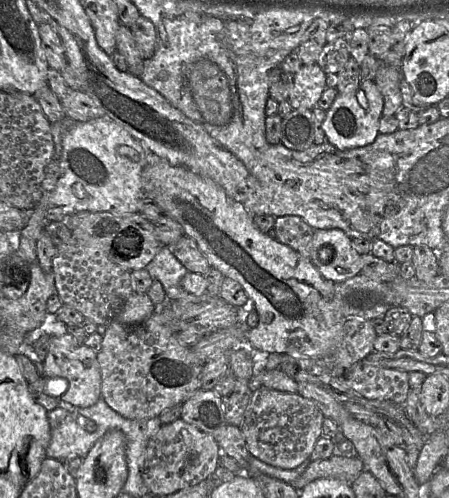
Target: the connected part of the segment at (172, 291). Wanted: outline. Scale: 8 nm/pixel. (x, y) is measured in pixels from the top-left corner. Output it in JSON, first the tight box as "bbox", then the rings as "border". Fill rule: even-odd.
{"bbox":[146,245,189,300],"border":[[[163,245],[146,269],[154,279],[161,282],[166,300],[177,300],[189,294],[181,286],[181,280],[188,270],[174,256],[169,247]]]}

